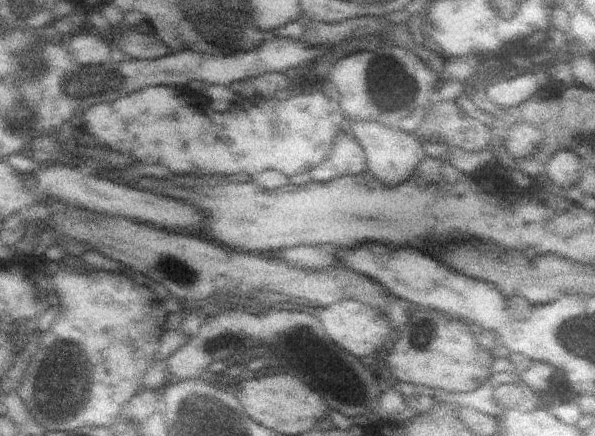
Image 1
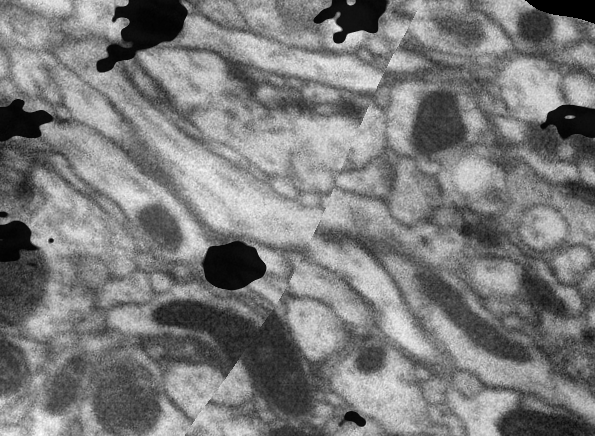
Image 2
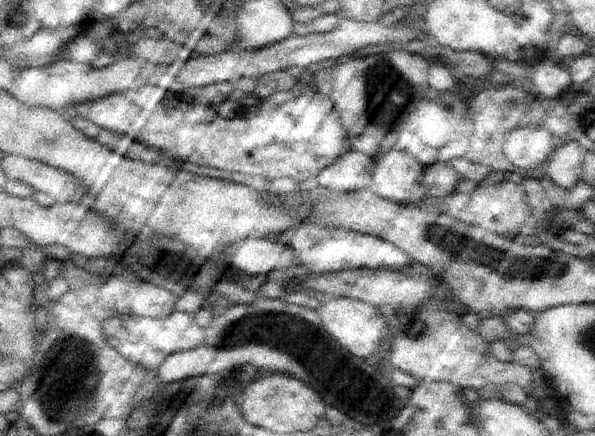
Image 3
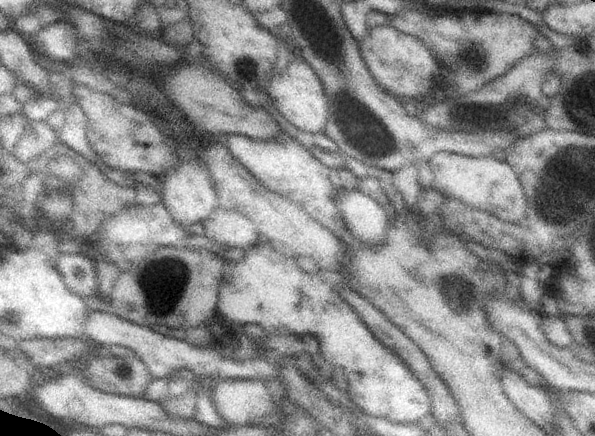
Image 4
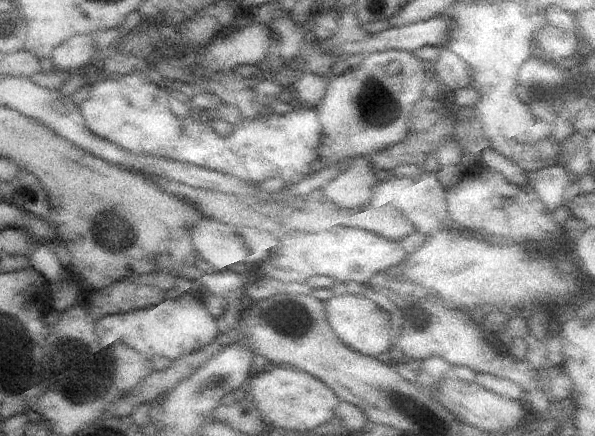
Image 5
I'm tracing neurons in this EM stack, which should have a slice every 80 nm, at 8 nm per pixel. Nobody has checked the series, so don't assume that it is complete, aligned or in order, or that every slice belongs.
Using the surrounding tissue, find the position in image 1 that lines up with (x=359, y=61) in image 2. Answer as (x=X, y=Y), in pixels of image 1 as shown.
(x=293, y=37)

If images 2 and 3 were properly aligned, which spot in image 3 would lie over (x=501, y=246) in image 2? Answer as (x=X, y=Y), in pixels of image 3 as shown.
(x=494, y=176)

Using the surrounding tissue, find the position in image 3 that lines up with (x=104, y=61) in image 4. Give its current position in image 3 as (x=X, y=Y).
(x=542, y=266)

